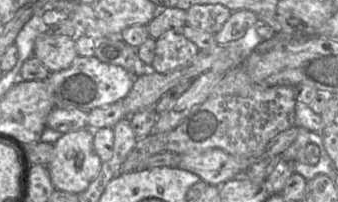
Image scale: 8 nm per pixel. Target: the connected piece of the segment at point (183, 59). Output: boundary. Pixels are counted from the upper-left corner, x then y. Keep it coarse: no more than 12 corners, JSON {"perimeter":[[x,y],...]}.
{"perimeter":[[180,31],[156,40],[149,69],[160,74],[189,64],[199,51]]}

